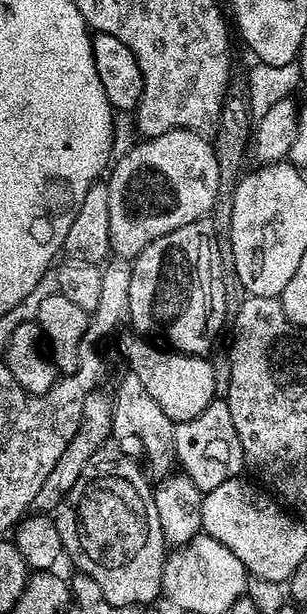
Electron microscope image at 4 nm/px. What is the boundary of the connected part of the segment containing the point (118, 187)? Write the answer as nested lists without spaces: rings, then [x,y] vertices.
[[[172,130],[171,132],[163,132],[154,138],[147,138],[138,141],[138,146],[133,146],[121,159],[112,163],[111,169],[107,174],[107,201],[109,201],[109,214],[111,215],[111,242],[109,244],[110,251],[118,259],[132,260],[143,252],[143,248],[147,248],[147,244],[151,244],[155,240],[159,240],[159,236],[167,236],[167,232],[175,232],[175,228],[183,228],[183,224],[191,224],[192,222],[200,222],[210,213],[216,202],[216,194],[219,192],[219,162],[216,160],[216,152],[214,143],[210,141],[204,133],[195,130]]]

